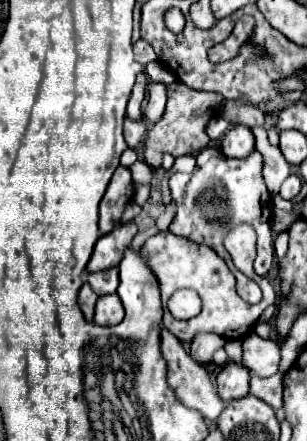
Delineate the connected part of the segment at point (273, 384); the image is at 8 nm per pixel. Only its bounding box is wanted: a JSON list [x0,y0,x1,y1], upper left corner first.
[250,373,282,411]

